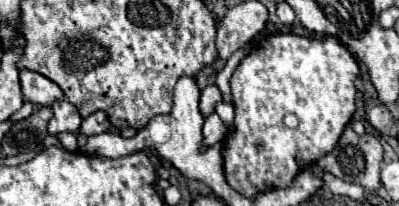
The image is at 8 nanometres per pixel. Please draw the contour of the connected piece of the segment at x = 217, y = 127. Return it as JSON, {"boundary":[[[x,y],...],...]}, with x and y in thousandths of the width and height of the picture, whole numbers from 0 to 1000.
{"boundary":[[[529,549],[524,568],[514,568],[509,597],[509,694],[504,694],[504,733],[519,733],[524,714],[534,714],[539,694],[549,694],[564,665],[564,607],[549,578],[544,549]]]}

